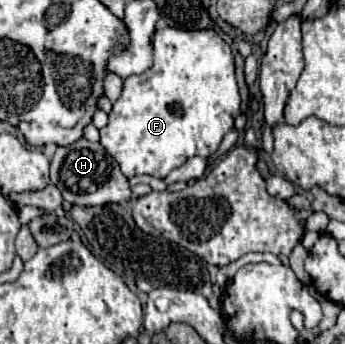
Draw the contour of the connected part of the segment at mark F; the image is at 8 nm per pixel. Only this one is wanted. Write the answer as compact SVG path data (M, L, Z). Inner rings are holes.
M163 28L153 34L153 66L143 74L123 80L123 90L109 112L109 122L101 128L101 146L119 162L121 172L131 178L135 174L149 174L155 178L167 178L167 174L179 168L187 158L211 156L225 132L233 128L233 120L239 114L239 90L235 82L235 66L229 44L215 30L177 30Z

